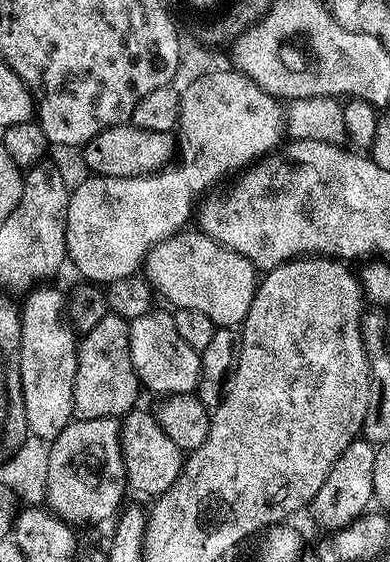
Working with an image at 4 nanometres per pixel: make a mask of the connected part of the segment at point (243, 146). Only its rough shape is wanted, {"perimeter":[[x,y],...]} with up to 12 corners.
{"perimeter":[[234,69],[181,94],[183,164],[88,174],[67,254],[131,279],[195,195],[274,152],[280,104]]}

